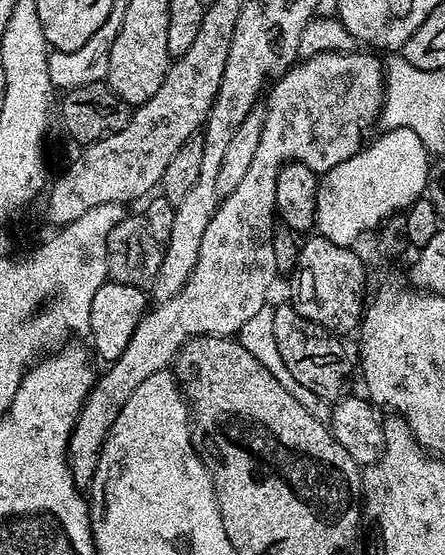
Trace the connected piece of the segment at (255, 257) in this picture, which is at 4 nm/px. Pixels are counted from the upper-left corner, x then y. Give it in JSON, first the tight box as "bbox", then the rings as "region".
{"bbox":[68,51,384,487],"region":[[[329,51],[316,53],[313,57],[297,60],[296,64],[271,86],[272,94],[268,97],[268,105],[264,109],[262,135],[258,139],[258,147],[254,150],[254,159],[246,170],[246,176],[239,181],[237,189],[217,204],[210,223],[206,223],[206,235],[202,235],[202,247],[198,251],[198,263],[190,275],[190,279],[170,299],[157,304],[157,309],[149,308],[141,317],[134,335],[130,335],[130,343],[126,343],[126,351],[118,355],[118,359],[107,366],[108,369],[99,374],[95,385],[88,392],[84,405],[76,417],[72,434],[68,440],[68,465],[72,468],[72,478],[77,486],[88,487],[92,484],[92,476],[98,467],[100,452],[104,446],[110,427],[114,427],[114,419],[118,419],[118,411],[126,407],[126,399],[134,395],[134,387],[140,386],[150,375],[163,373],[175,362],[178,351],[189,337],[232,337],[239,334],[246,319],[254,319],[258,311],[266,307],[264,301],[272,289],[272,280],[278,277],[274,263],[274,187],[280,174],[280,168],[290,161],[308,165],[317,175],[322,175],[338,163],[346,163],[365,144],[364,132],[373,124],[377,124],[380,109],[384,106],[384,65],[377,54],[372,51]]]}

